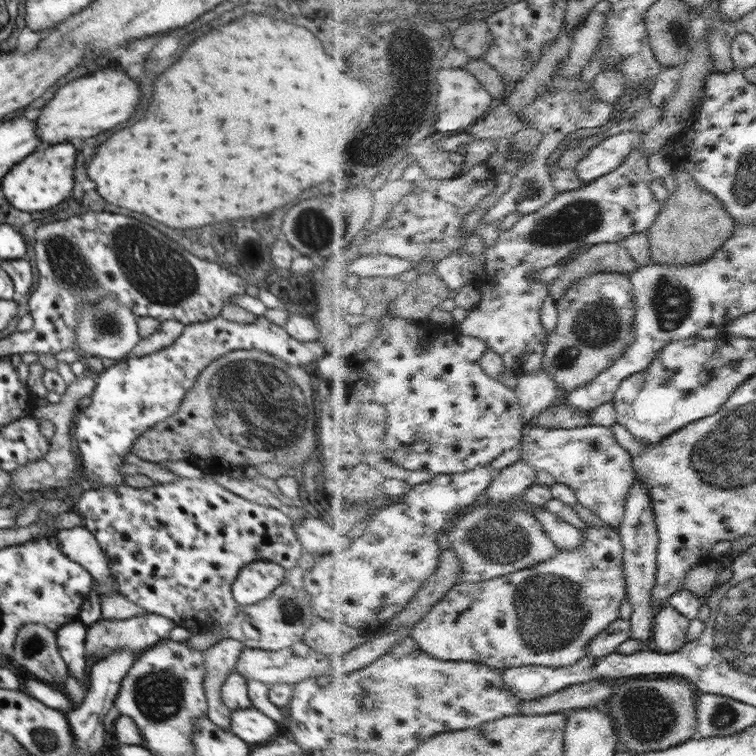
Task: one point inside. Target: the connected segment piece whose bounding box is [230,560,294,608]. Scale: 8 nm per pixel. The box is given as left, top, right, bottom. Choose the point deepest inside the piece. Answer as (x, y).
(256, 581)

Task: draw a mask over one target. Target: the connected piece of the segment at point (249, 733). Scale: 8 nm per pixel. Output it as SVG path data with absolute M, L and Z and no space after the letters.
M254 707L232 710L230 724L230 731L248 745L262 745L284 732L276 721Z

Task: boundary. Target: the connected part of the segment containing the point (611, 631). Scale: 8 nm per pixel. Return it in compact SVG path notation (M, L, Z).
M620 618L595 638L587 647L587 652L592 657L606 657L617 652L630 638L633 638L633 622Z

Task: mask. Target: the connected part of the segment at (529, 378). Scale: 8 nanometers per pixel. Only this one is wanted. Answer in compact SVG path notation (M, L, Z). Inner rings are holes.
M546 368L528 374L522 373L519 377L517 392L526 422L536 419L546 409L564 398L562 386Z

